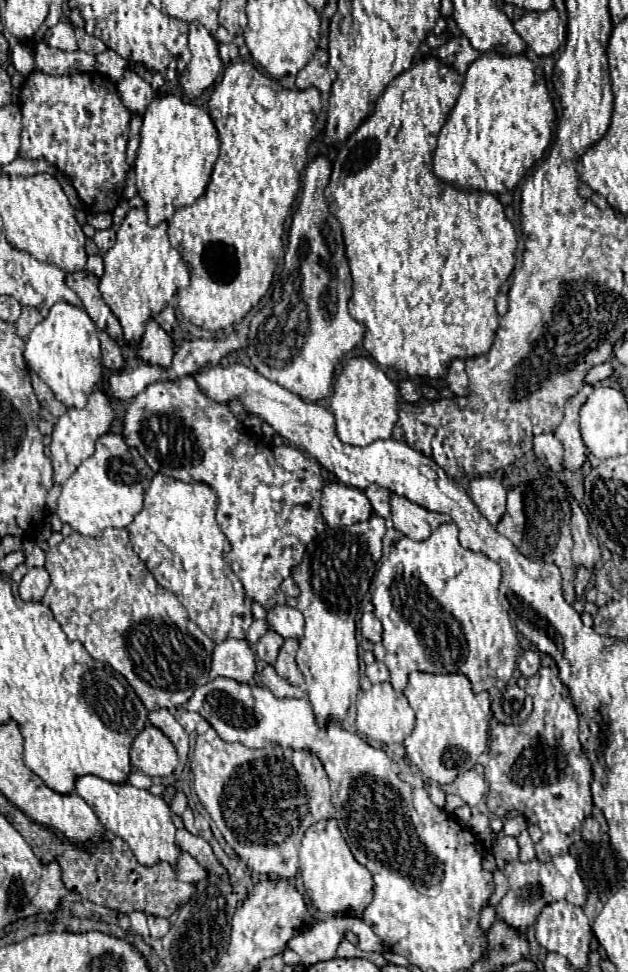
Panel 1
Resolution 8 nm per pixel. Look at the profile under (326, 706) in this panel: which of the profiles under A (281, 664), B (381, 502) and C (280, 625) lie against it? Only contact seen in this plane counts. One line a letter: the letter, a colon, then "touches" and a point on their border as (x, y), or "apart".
A: touches (295, 660)
B: touches (381, 516)
C: touches (303, 619)

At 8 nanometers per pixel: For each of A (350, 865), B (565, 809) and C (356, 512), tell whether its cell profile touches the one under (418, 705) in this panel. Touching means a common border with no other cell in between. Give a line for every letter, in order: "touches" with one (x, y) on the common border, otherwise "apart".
A: apart
B: touches (489, 734)
C: apart

